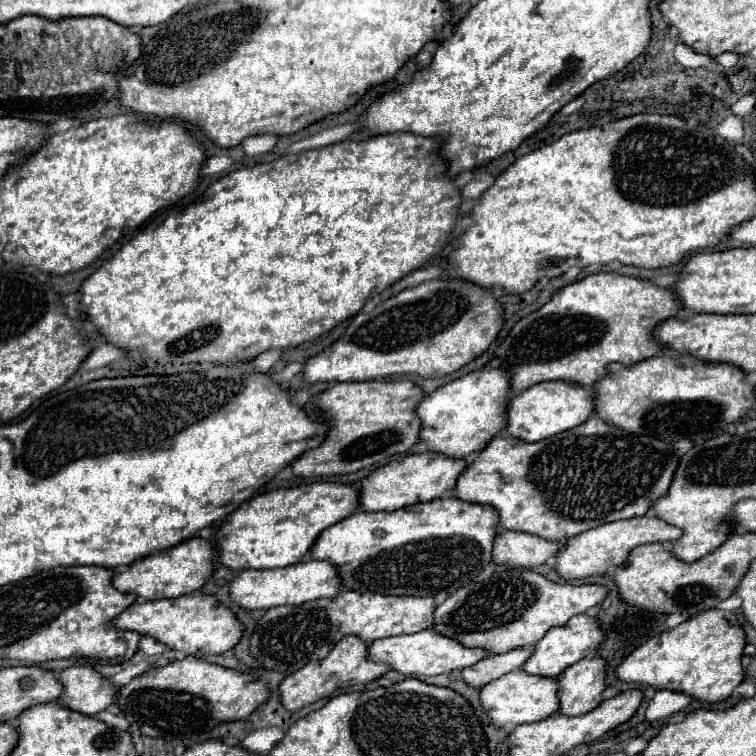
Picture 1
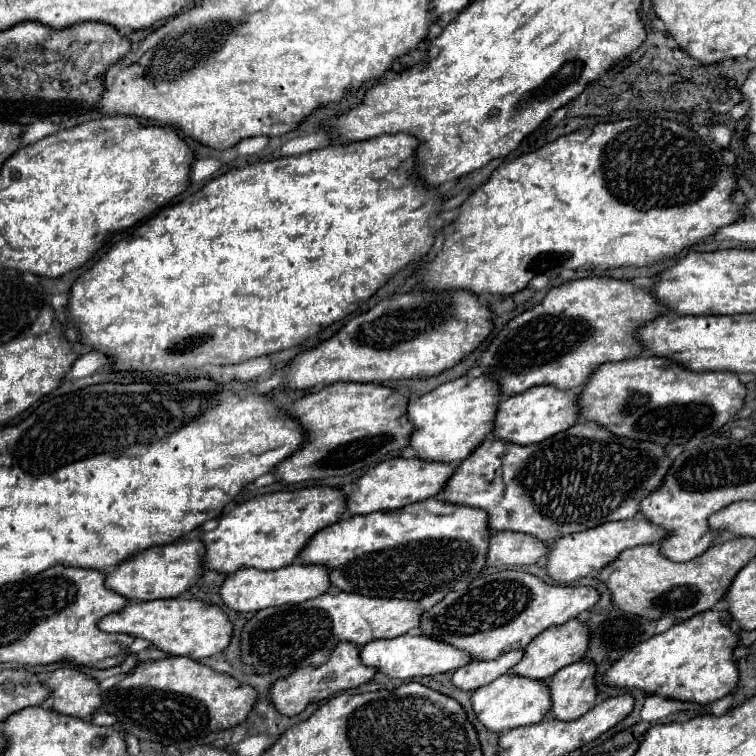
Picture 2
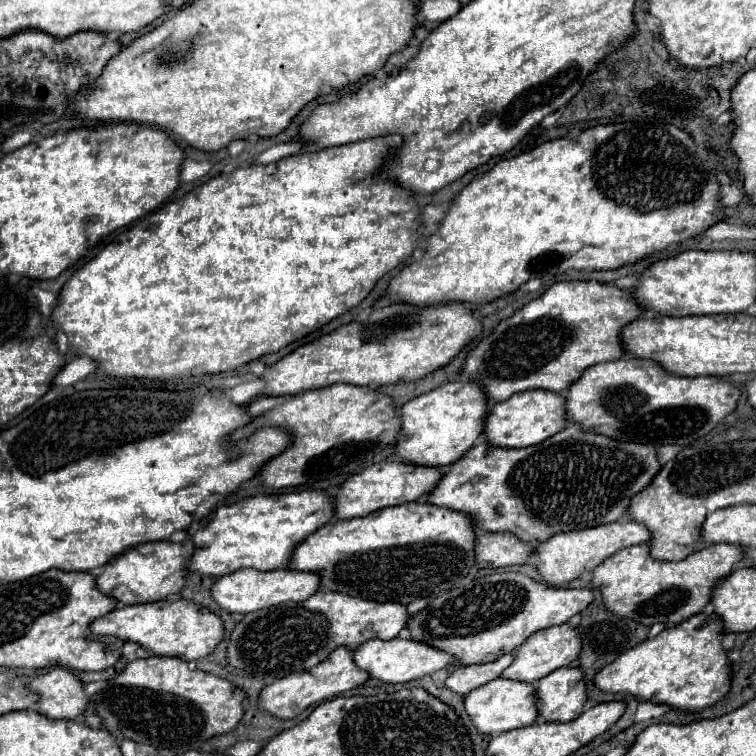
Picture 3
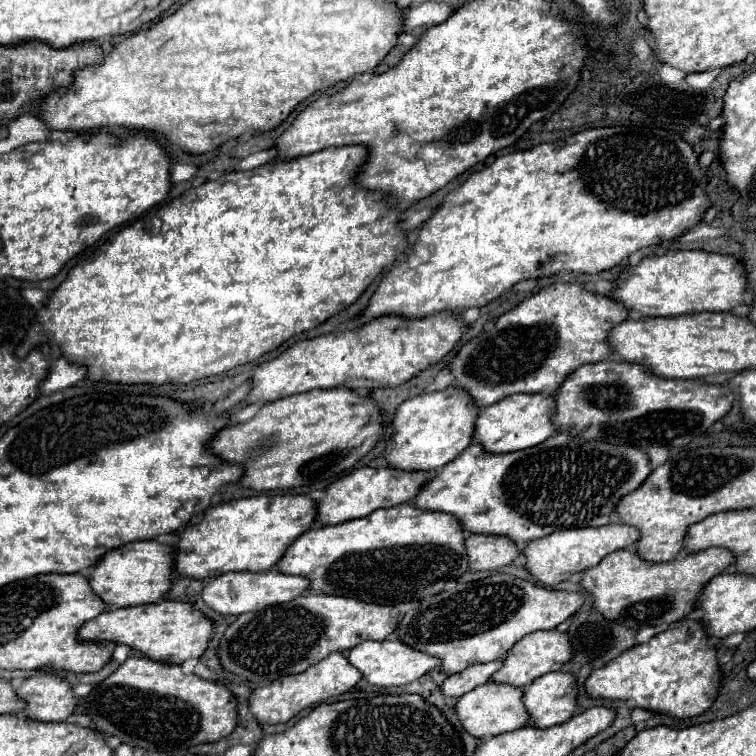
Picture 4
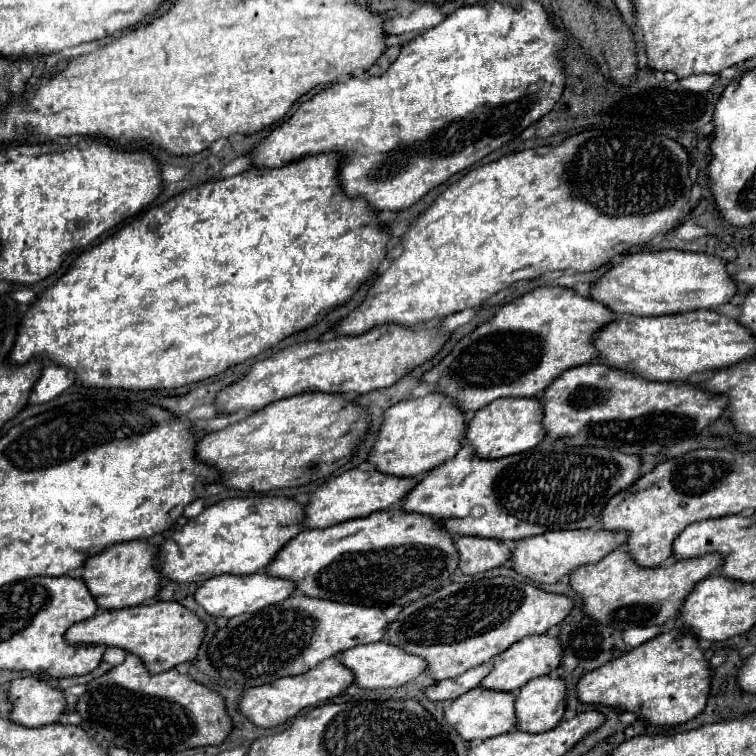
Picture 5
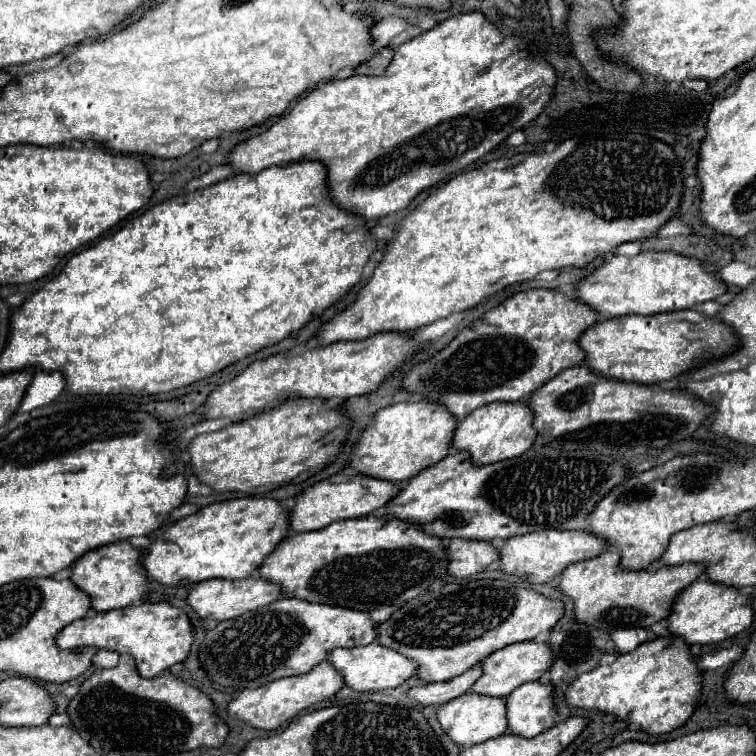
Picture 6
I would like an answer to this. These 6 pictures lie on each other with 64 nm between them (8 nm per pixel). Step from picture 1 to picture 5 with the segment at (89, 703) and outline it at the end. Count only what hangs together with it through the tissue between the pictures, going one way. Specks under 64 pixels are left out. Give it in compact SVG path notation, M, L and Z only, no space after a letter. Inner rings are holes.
M36 676L12 680L8 694L14 704L8 718L22 726L44 726L58 722L66 710L64 692Z

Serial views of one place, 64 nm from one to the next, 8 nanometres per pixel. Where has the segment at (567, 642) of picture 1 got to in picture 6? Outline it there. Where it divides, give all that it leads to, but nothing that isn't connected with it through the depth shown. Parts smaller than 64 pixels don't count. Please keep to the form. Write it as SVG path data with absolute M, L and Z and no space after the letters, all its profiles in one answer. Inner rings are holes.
M536 640L518 642L518 644L512 644L512 646L506 646L498 652L494 652L480 666L482 666L484 674L472 686L472 692L488 694L488 696L508 696L514 688L522 686L524 682L538 680L540 676L544 676L548 672L548 668L552 668L552 650L548 648L548 642L536 642Z

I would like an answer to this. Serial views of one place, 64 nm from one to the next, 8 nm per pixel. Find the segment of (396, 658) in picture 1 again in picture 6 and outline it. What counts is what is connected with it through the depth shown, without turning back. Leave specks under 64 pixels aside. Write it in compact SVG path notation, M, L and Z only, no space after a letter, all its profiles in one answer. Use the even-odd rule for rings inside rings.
M368 644L368 646L356 646L356 648L336 648L330 652L328 660L342 672L346 686L360 690L360 692L370 692L370 690L386 690L386 688L396 688L404 680L412 678L416 674L416 660L408 660L402 654L390 652L382 644Z

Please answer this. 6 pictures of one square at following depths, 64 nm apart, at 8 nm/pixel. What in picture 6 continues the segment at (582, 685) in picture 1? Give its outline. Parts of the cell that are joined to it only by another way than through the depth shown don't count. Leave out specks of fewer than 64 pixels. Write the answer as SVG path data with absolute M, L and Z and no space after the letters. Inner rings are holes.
M526 682L508 696L508 728L532 738L554 726L554 688L548 682Z

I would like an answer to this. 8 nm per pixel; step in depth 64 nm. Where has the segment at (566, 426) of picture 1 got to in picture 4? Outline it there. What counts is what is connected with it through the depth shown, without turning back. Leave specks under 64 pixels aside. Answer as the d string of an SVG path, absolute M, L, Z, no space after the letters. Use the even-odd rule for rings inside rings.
M512 394L484 410L480 410L480 416L476 420L476 432L474 438L484 446L486 452L512 452L512 450L524 450L532 448L552 434L556 434L556 426L552 424L552 412L554 412L554 396L548 394Z

